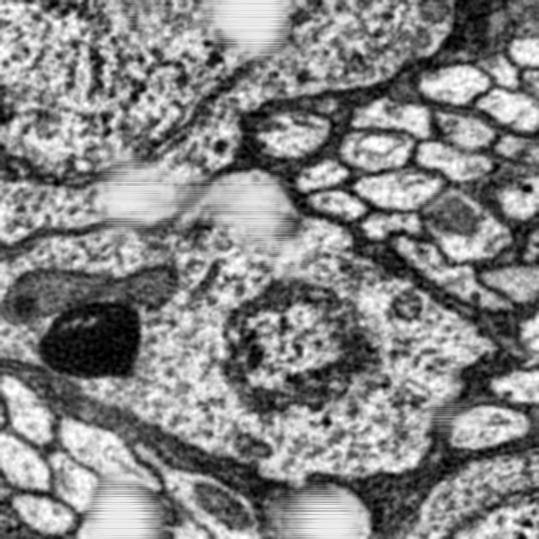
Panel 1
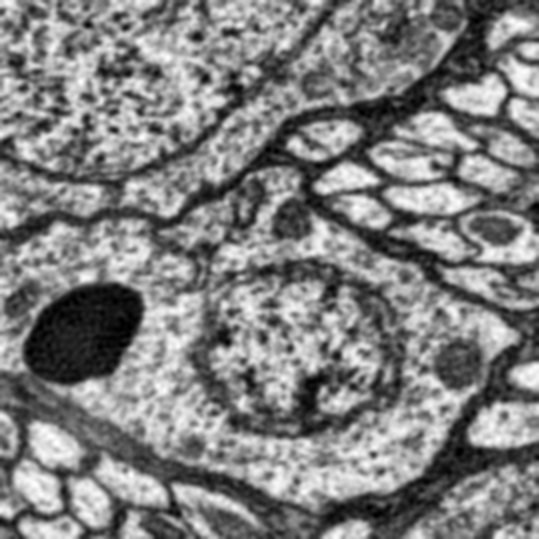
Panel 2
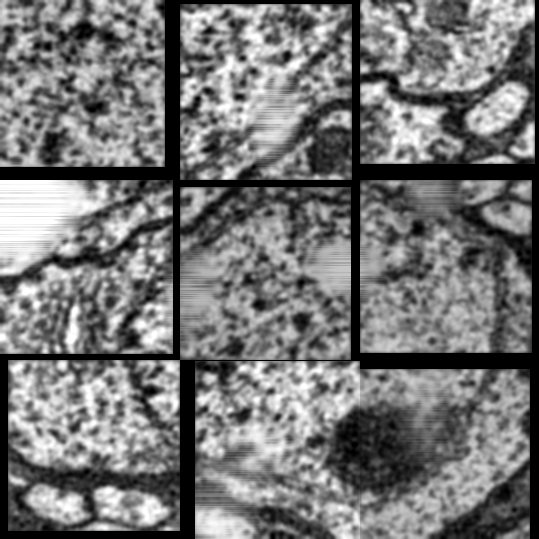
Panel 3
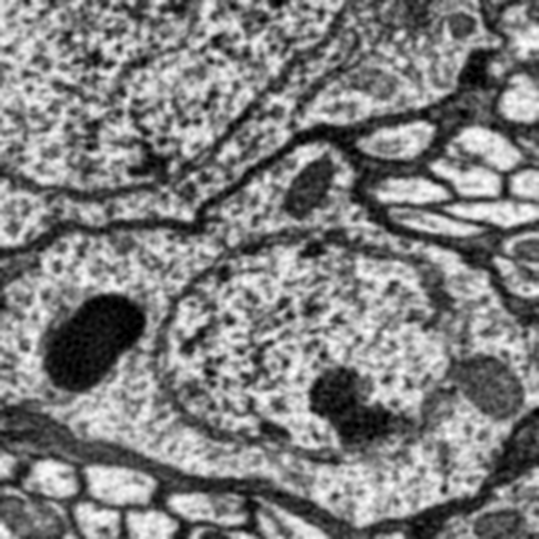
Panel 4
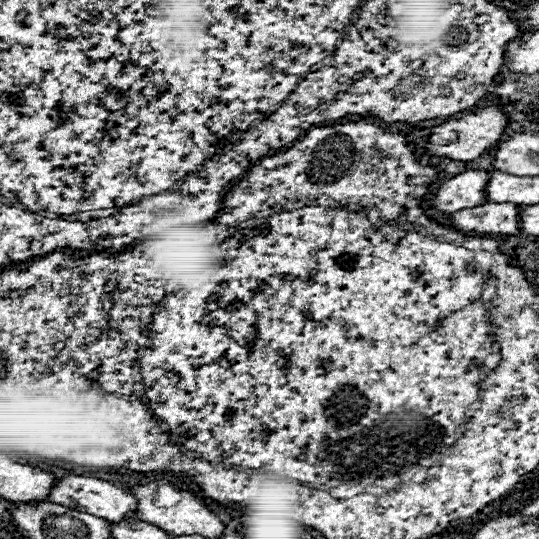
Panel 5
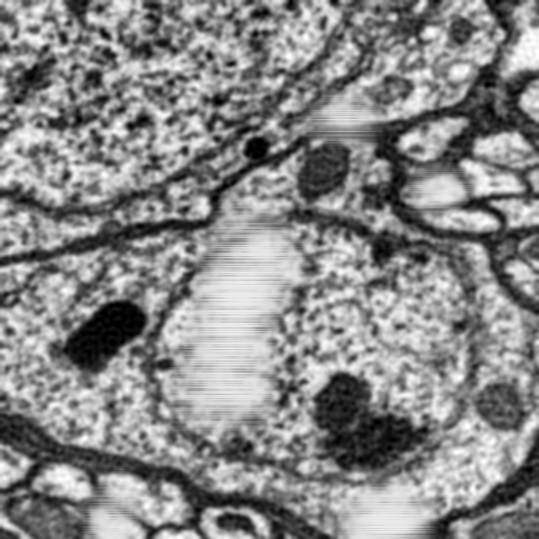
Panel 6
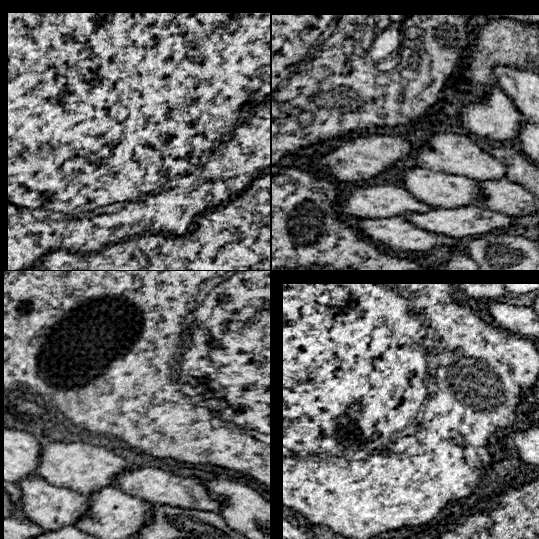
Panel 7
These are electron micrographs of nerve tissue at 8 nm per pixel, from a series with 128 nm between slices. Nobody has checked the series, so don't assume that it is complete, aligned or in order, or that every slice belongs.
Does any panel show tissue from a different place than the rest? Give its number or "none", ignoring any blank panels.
none

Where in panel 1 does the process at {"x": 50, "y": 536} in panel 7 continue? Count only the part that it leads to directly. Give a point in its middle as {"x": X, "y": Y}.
{"x": 47, "y": 516}

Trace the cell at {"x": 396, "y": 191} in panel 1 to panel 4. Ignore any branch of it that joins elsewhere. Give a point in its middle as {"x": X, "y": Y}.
{"x": 505, "y": 213}

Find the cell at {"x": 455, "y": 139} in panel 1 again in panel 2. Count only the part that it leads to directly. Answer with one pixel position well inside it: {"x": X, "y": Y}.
{"x": 503, "y": 146}

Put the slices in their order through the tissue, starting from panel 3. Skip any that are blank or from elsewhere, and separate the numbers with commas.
3, 5, 6, 4, 7, 2, 1

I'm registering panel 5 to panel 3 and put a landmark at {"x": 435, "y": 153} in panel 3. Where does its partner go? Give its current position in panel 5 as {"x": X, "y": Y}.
{"x": 435, "y": 173}

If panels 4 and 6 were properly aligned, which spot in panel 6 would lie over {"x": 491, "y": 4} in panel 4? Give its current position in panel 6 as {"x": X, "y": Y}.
{"x": 490, "y": 4}

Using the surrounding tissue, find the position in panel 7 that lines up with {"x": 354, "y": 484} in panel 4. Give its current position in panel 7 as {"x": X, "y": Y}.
{"x": 350, "y": 503}

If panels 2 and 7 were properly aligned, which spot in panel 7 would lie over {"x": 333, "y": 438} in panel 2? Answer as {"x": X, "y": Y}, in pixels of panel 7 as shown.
{"x": 354, "y": 450}

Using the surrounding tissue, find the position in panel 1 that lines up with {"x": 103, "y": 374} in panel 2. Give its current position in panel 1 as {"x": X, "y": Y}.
{"x": 114, "y": 377}

